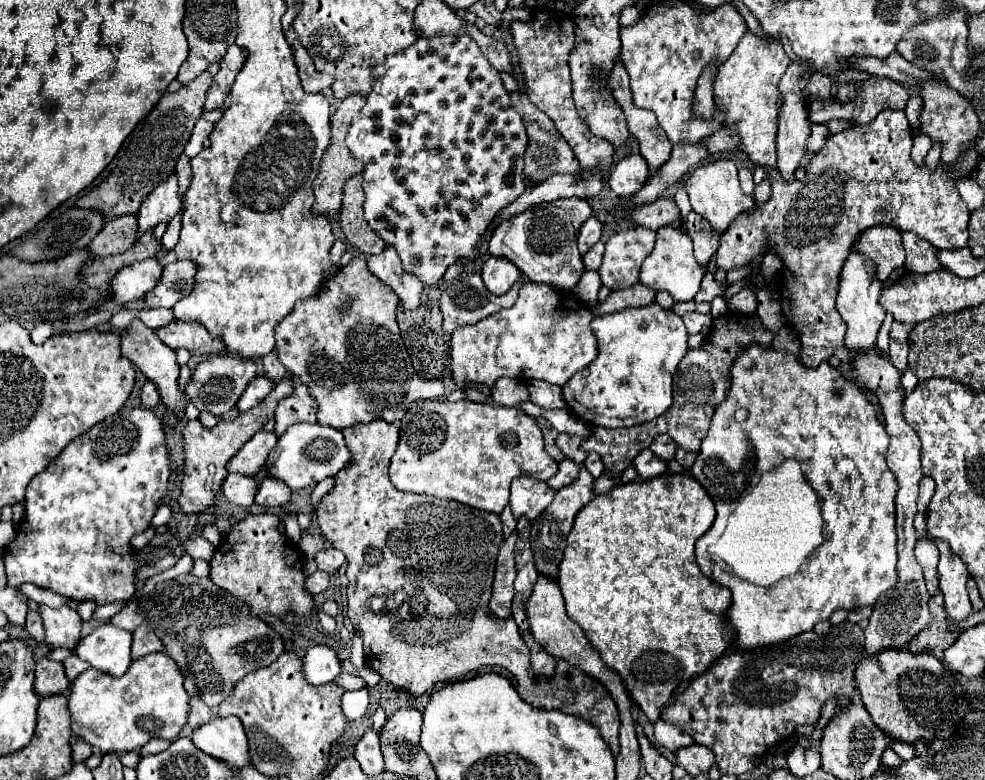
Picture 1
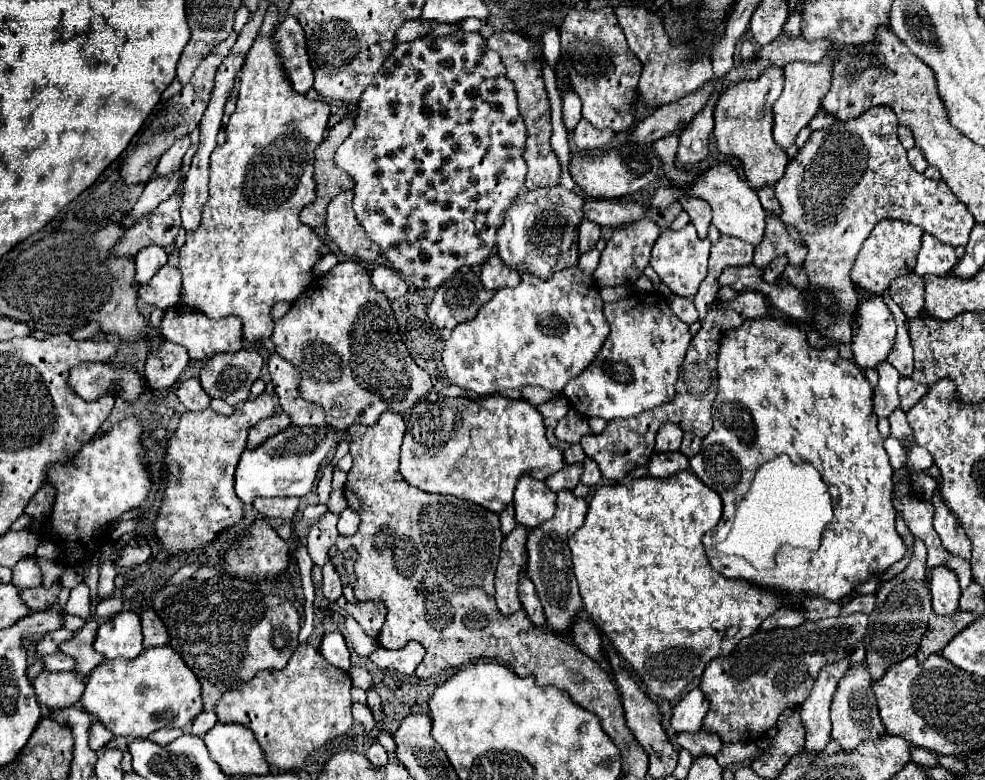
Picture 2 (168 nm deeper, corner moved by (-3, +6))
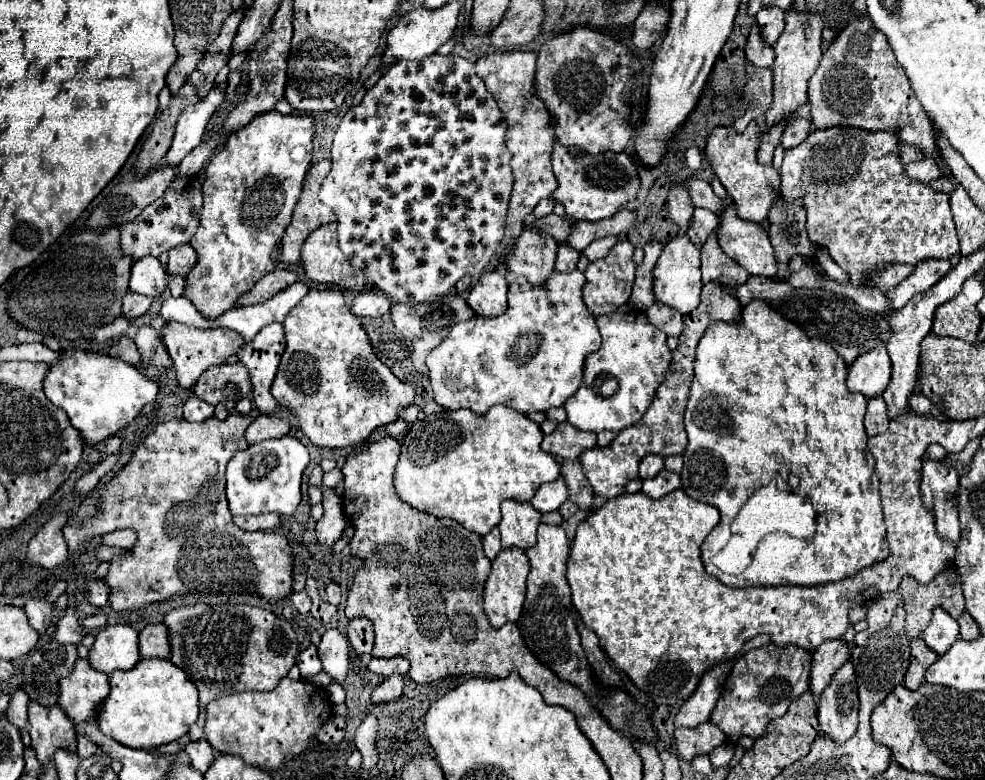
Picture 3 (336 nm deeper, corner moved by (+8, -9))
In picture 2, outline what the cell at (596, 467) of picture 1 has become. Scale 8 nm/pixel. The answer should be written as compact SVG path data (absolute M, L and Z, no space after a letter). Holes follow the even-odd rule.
M586 457L586 459L584 459L584 473L582 473L580 481L582 481L584 485L596 487L596 483L600 481L600 477L602 477L602 473L600 473L600 469L598 469L596 461L592 461L590 457Z

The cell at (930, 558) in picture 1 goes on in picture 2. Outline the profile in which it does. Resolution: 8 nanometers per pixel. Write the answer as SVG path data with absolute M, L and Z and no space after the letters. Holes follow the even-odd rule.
M938 565L938 569L930 569L930 593L932 607L938 615L950 615L958 609L960 585L956 573L950 573L946 565Z

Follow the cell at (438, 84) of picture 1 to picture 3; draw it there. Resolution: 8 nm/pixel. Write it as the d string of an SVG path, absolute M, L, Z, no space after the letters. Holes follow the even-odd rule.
M435 54L435 56L429 56L427 60L419 60L419 62L393 64L377 80L377 84L371 90L367 90L361 104L349 108L349 112L343 116L341 126L335 132L333 146L331 146L331 164L333 166L319 190L319 200L323 204L327 204L337 216L337 240L339 240L339 248L347 256L347 260L355 268L363 270L375 288L379 288L391 300L403 302L407 306L415 306L415 304L433 300L437 296L443 296L465 274L471 274L471 276L483 274L485 268L497 256L497 248L499 248L499 242L501 242L503 230L505 230L507 204L509 204L509 196L513 190L513 174L511 174L511 166L509 166L511 152L503 144L505 132L507 132L507 124L505 124L503 112L499 112L491 92L487 92L483 80L475 74L475 68L471 62L467 62L459 56Z

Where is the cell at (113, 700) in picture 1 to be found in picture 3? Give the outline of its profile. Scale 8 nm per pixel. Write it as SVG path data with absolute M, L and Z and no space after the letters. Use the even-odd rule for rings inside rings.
M149 658L141 660L133 670L115 670L109 674L111 694L105 700L97 726L107 736L129 748L155 750L163 744L179 740L189 732L189 726L199 716L199 696L189 676L171 660Z

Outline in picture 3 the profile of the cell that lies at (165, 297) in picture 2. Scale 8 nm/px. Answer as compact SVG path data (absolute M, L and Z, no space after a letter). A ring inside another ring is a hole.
M129 292L123 298L123 308L121 308L121 316L125 316L127 320L135 320L139 316L143 316L151 306L151 298L149 296L141 296L141 294L133 294Z

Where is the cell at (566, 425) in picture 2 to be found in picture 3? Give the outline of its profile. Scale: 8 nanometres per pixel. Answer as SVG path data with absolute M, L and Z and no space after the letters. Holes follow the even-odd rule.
M563 422L557 426L557 430L543 438L541 450L549 452L557 458L577 460L583 450L589 450L597 444L597 434L593 432L579 432L577 428L571 428L569 422Z

